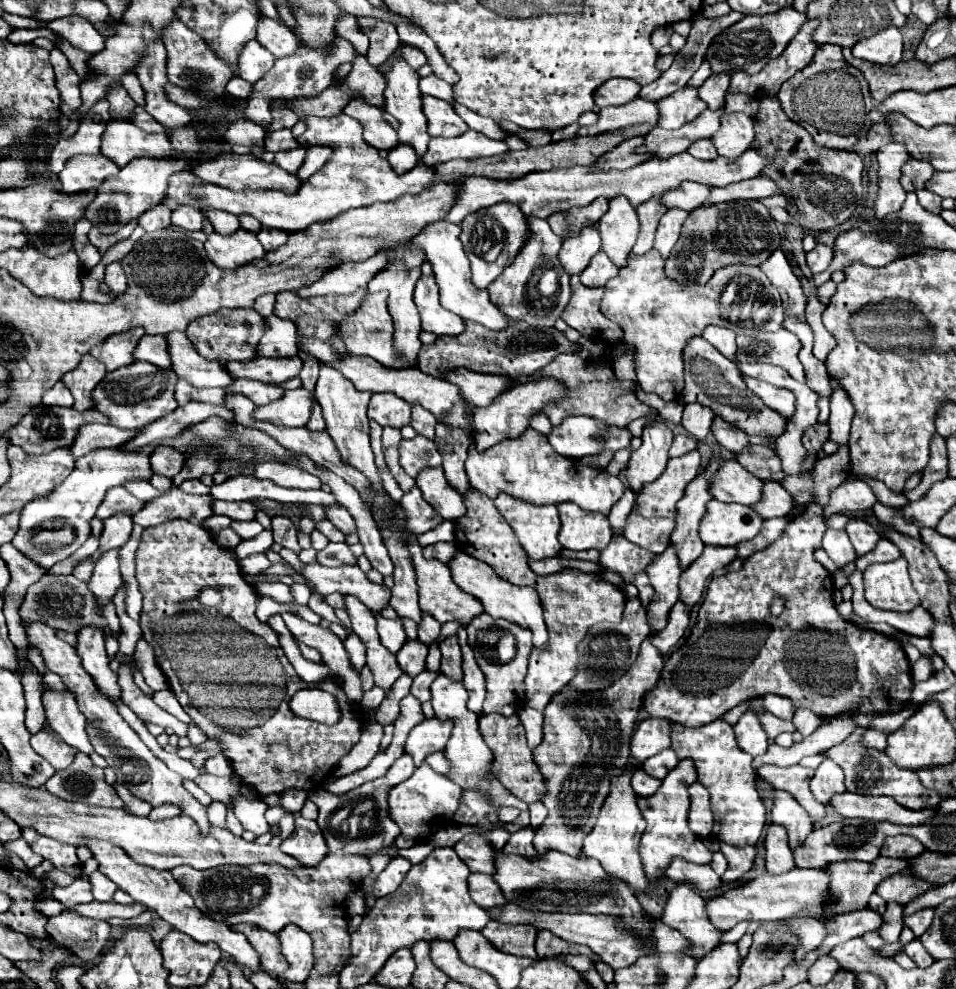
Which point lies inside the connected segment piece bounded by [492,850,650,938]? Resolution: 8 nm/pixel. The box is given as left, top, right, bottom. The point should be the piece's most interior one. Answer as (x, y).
(553, 882)

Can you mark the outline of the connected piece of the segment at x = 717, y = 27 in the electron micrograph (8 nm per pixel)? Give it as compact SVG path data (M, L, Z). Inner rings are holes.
M732 12L732 14L722 16L722 18L706 18L704 14L698 14L698 16L692 20L692 30L690 30L690 36L686 38L686 46L684 46L680 52L676 52L672 66L670 66L658 80L650 82L648 86L642 86L640 96L642 96L642 98L650 98L650 100L660 100L660 98L664 98L664 96L670 96L670 94L676 92L678 88L682 88L682 86L692 78L692 74L700 68L700 64L702 64L702 60L704 60L704 54L706 54L710 42L714 40L714 36L720 34L722 30L726 30L728 26L732 26L734 22L738 22L740 18L742 18L742 14L738 14L738 12Z

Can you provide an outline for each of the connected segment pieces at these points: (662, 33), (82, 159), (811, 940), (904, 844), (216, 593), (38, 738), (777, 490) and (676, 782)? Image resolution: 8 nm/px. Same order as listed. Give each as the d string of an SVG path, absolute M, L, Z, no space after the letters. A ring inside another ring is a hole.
M668 26L668 28L658 28L658 30L652 34L652 46L656 48L656 52L660 52L660 50L668 44L670 36L672 36L672 28L670 28L670 26Z
M96 154L96 156L72 156L66 164L64 170L58 174L62 182L62 190L68 194L76 194L82 190L92 190L98 188L106 178L118 174L118 166L110 162L110 158Z
M802 918L802 922L796 920L792 924L794 924L792 932L800 936L798 962L802 962L808 952L812 952L814 948L818 948L824 942L824 938L828 936L828 928L822 920L810 920L810 918Z
M894 836L886 838L884 848L880 850L882 856L892 856L892 858L914 858L924 852L924 846L912 838L912 836Z
M204 588L204 590L200 592L198 600L200 600L200 604L204 604L204 606L218 606L218 604L222 602L220 596L222 596L220 590L216 590L216 588Z
M40 730L38 734L34 734L30 738L30 744L56 770L64 770L66 766L70 766L70 762L74 760L74 754L76 754L76 750L72 746L66 746L64 742L52 740L52 736L46 730Z
M766 482L766 494L754 510L762 518L784 518L792 512L794 508L794 498L792 494L780 484L780 482Z
M684 758L678 762L678 766L674 770L668 772L668 776L662 780L662 786L658 788L658 792L650 798L640 798L638 806L648 822L646 832L642 836L640 842L640 856L644 862L644 870L648 880L654 884L666 870L666 866L670 864L670 860L674 856L686 858L690 862L696 864L708 864L712 858L712 852L704 846L701 838L696 834L692 834L692 830L688 828L688 808L690 808L690 798L688 798L688 786L696 780L696 770L694 770L694 762L690 758Z

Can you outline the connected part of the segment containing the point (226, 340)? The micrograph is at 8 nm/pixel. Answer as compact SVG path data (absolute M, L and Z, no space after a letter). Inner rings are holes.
M226 308L194 318L186 328L186 336L190 338L194 350L198 350L198 354L208 360L250 360L254 358L258 338L262 336L262 322L264 320L252 308Z

